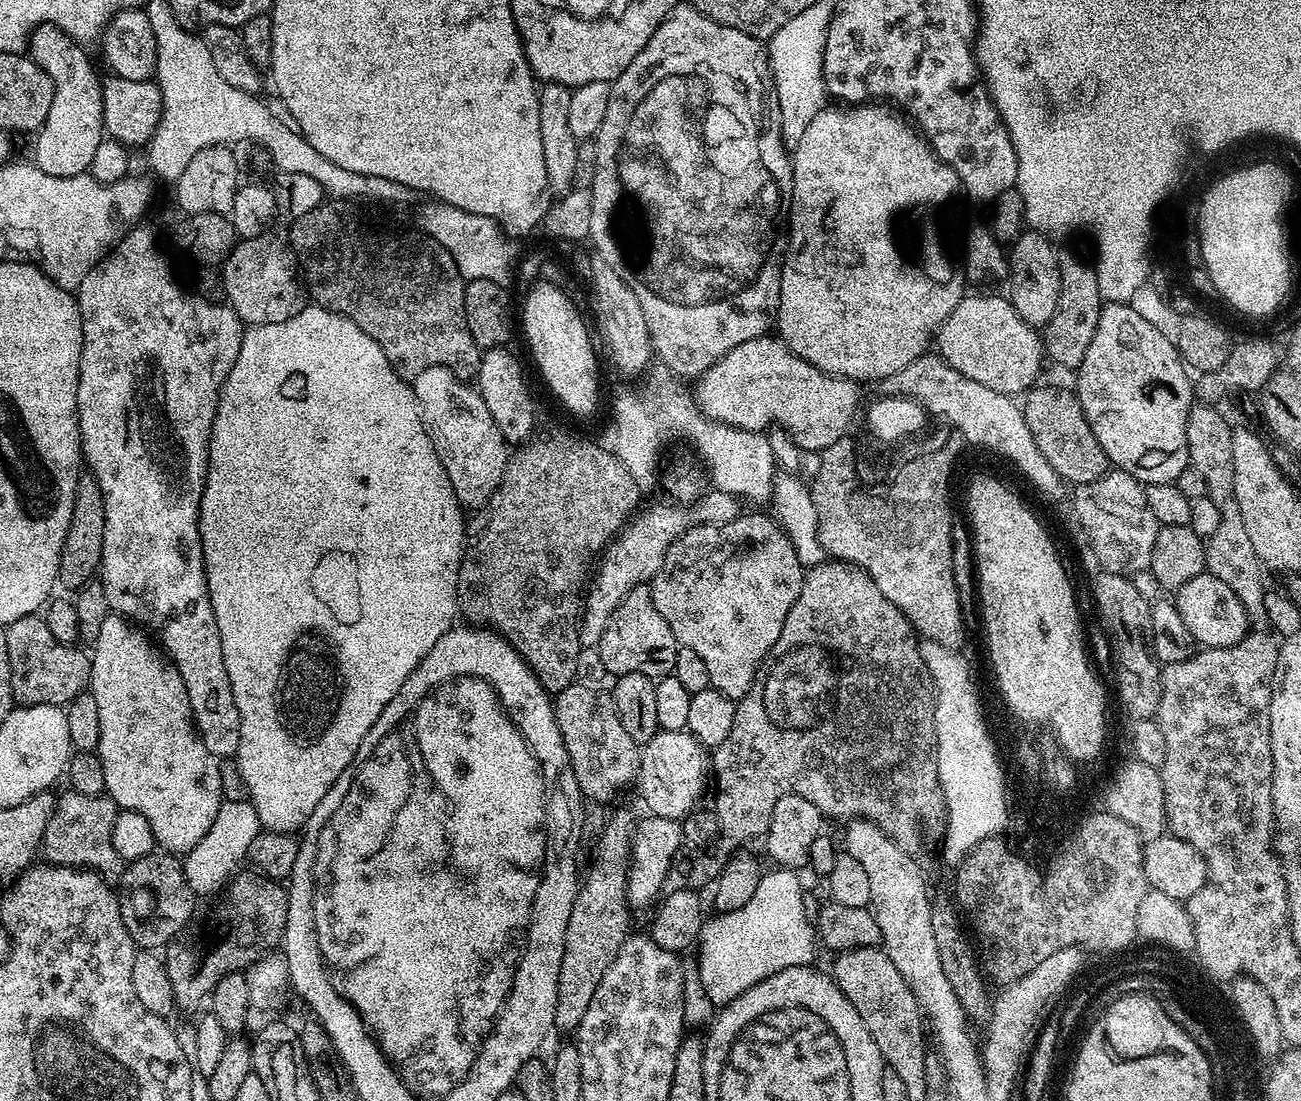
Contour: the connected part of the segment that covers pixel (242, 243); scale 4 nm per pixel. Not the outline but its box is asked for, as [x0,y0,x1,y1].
[222,235,306,325]

